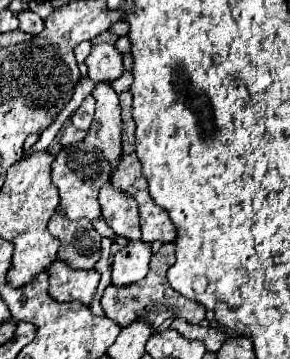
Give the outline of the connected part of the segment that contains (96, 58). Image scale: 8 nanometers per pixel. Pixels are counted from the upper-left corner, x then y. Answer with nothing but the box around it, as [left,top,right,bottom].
[85,43,123,81]

